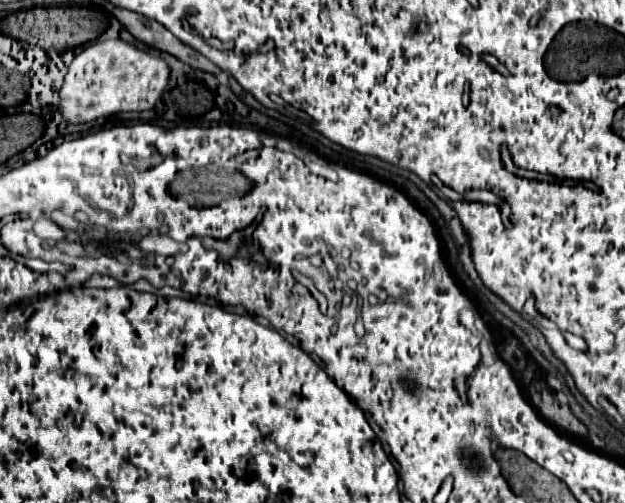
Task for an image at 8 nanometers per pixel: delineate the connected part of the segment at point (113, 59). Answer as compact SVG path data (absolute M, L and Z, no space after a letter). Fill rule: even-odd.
M121 39L95 40L73 59L59 91L59 113L67 123L89 123L121 111L145 111L153 107L169 81L163 59L139 51Z

